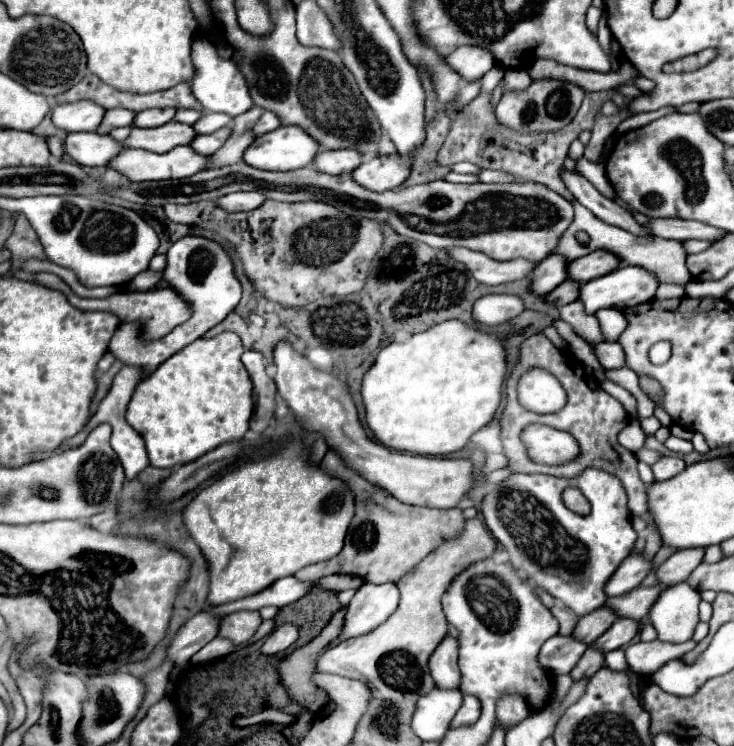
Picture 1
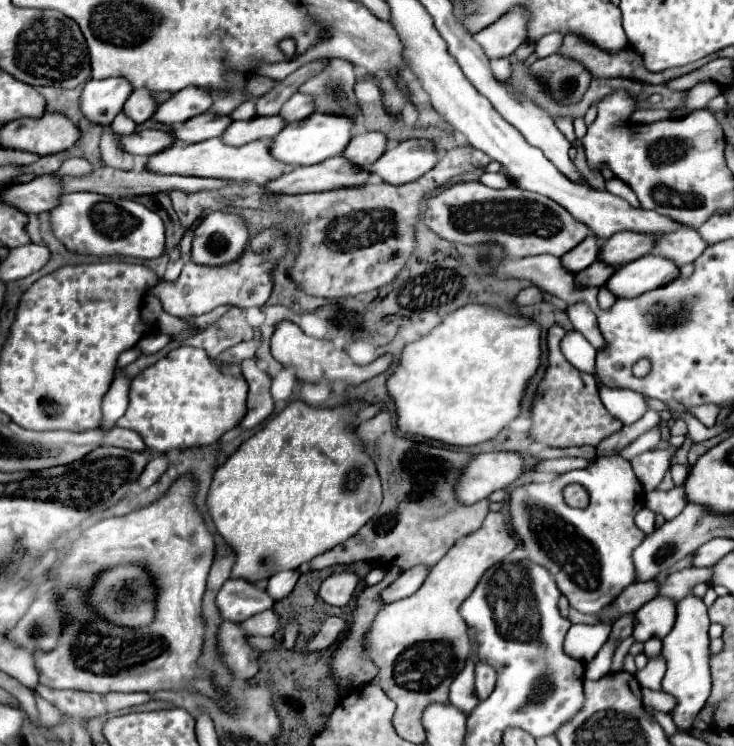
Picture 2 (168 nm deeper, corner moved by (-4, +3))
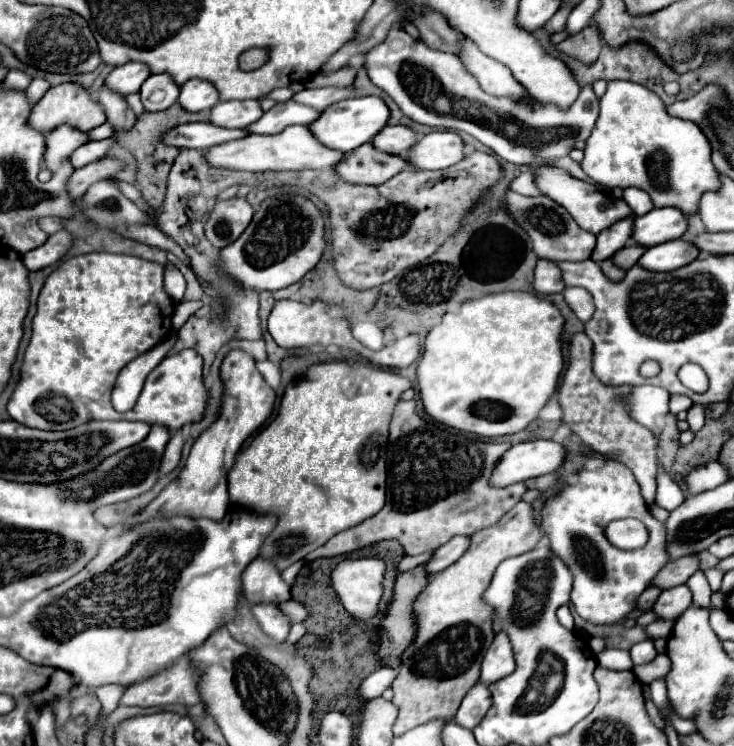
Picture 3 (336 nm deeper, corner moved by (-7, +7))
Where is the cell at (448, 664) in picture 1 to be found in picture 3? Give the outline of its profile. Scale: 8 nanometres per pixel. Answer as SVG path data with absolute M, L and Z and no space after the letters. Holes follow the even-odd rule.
M477 683L463 697L461 707L459 707L459 711L457 711L453 721L457 725L465 727L465 729L473 729L473 727L477 727L483 721L483 717L487 715L489 707L491 707L491 693L489 693L489 689L483 683Z

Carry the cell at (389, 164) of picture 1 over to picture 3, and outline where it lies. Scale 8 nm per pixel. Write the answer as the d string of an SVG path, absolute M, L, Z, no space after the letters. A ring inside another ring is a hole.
M433 131L423 135L405 157L417 169L447 169L465 157L465 145L455 131Z

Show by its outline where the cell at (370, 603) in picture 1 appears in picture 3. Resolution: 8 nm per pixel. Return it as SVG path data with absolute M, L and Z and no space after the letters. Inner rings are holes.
M457 535L447 545L439 547L435 551L435 555L427 563L427 565L431 565L431 573L435 575L435 573L447 569L449 565L453 565L469 549L469 545L471 545L471 537L469 535Z

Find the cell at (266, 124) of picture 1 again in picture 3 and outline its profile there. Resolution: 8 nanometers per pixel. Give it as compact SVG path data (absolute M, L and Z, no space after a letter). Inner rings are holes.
M319 87L319 89L303 89L299 93L295 93L293 101L299 101L303 105L313 105L319 111L325 111L329 105L333 105L335 101L347 99L351 97L355 91L355 87Z

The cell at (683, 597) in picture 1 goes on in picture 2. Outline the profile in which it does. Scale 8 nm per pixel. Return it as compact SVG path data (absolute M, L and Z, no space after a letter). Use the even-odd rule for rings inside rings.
M688 595L682 601L676 603L676 621L672 631L662 639L662 655L666 659L666 675L662 679L662 689L678 699L676 709L672 711L674 723L680 729L690 729L694 723L694 717L704 707L708 695L710 695L710 667L708 667L708 611L700 597Z

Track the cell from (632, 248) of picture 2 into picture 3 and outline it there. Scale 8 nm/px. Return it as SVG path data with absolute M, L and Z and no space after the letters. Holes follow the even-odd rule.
M675 207L651 209L635 219L633 241L643 247L653 247L669 239L679 239L687 231L687 217Z

